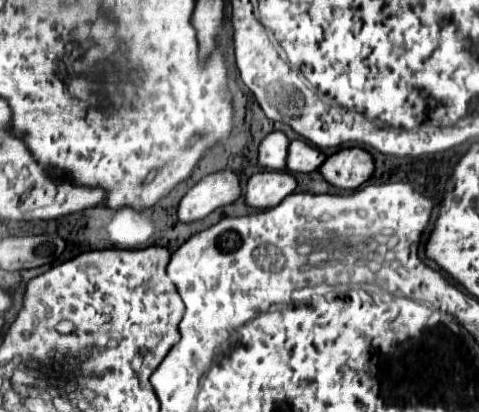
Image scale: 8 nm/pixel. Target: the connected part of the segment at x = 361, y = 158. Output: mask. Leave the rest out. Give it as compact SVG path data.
M346 147L330 155L318 169L322 177L338 187L354 191L362 183L366 183L374 171L374 161L370 153L362 151L360 147Z

